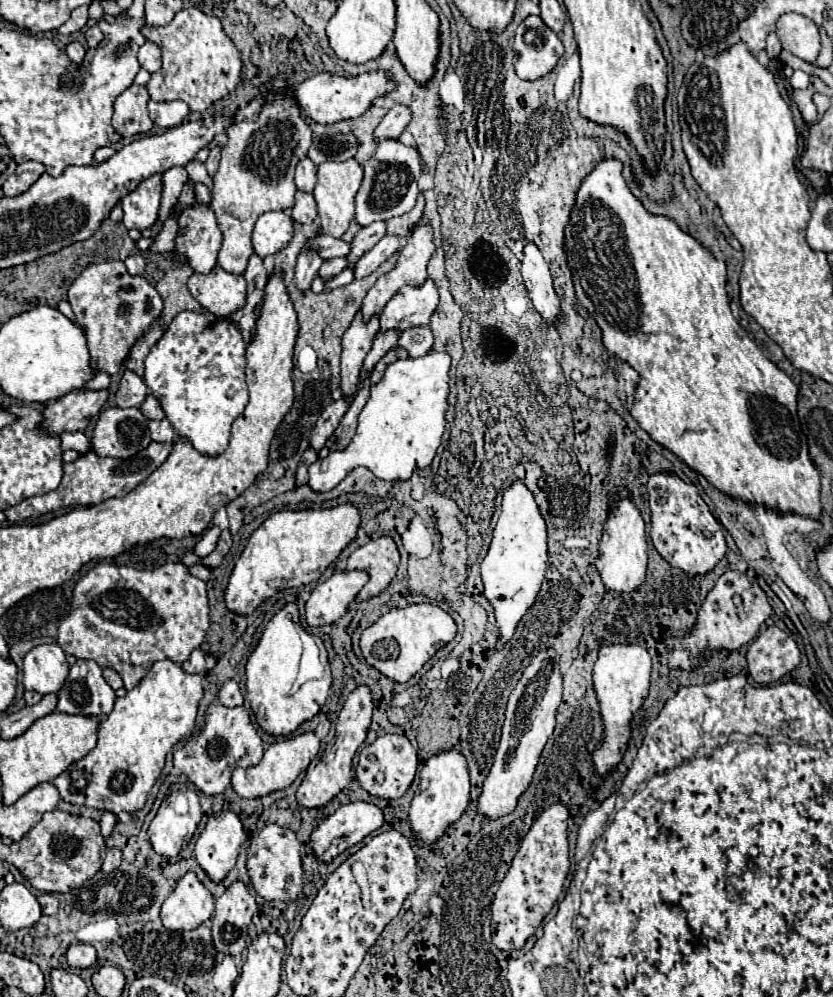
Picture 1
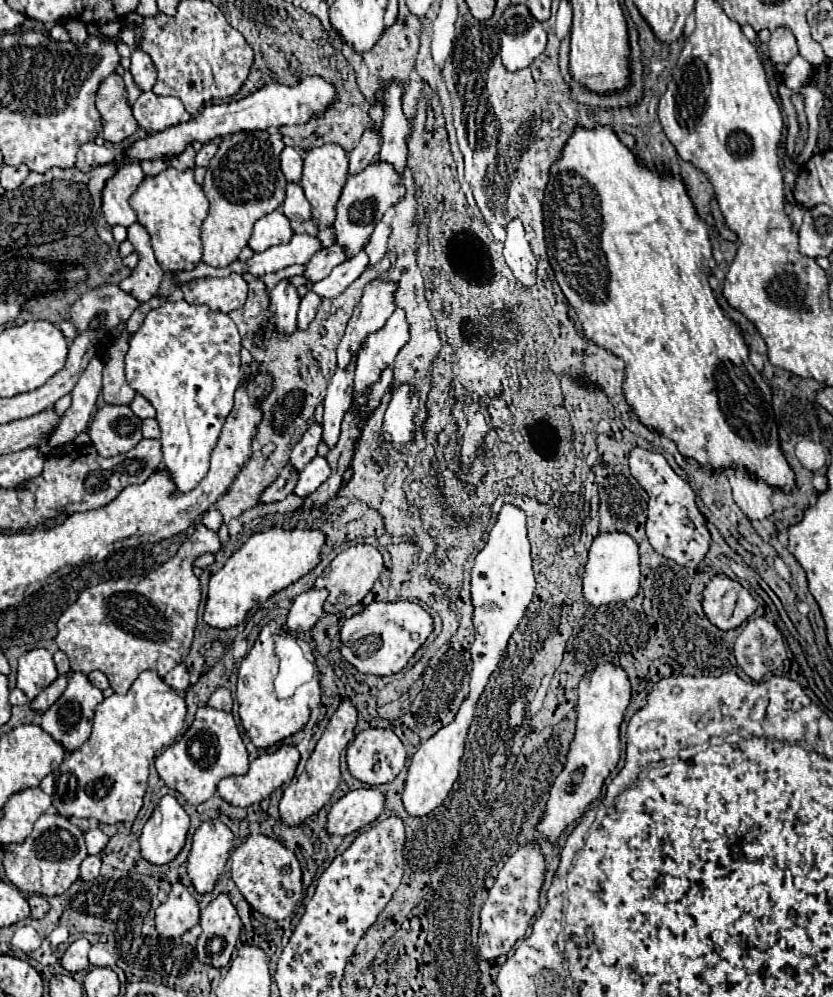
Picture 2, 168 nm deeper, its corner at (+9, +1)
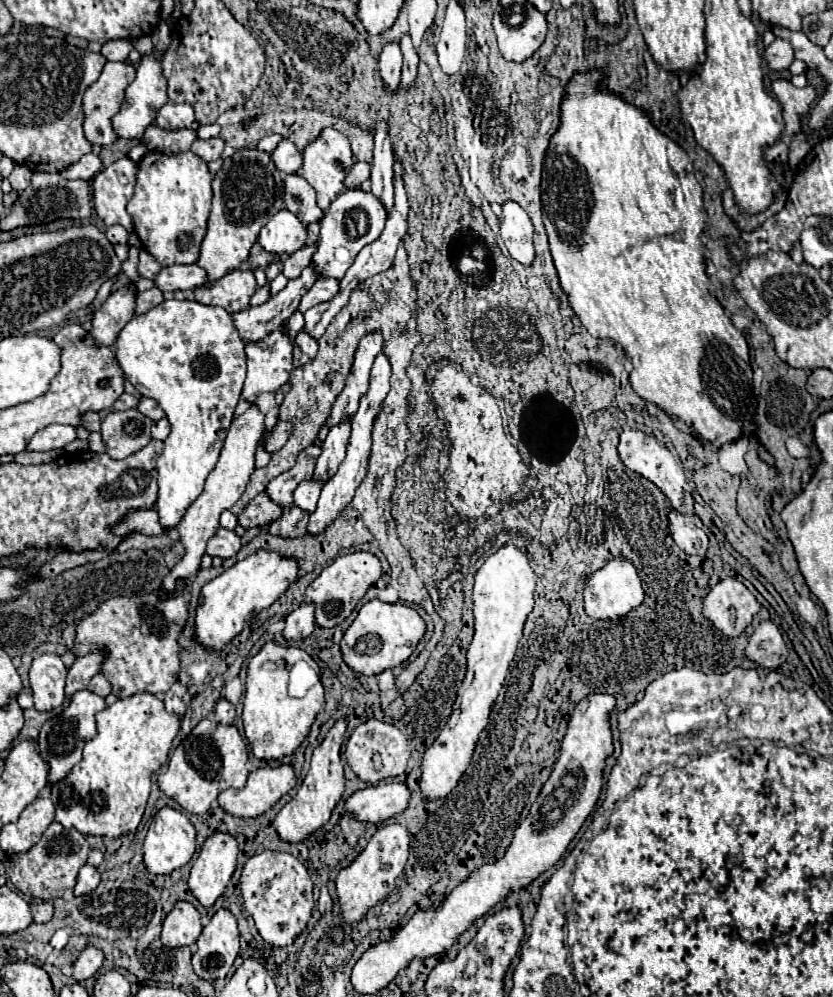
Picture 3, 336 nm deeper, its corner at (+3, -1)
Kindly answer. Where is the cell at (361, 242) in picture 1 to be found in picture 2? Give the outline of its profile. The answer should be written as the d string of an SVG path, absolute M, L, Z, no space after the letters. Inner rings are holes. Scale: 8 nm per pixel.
M335 243L335 245L331 245L331 247L319 251L317 255L313 255L313 259L307 263L307 269L305 269L303 275L305 275L311 283L321 281L321 279L325 279L325 277L333 271L333 267L337 267L337 265L343 263L345 259L347 259L347 255L345 255L343 247L339 247L339 245Z

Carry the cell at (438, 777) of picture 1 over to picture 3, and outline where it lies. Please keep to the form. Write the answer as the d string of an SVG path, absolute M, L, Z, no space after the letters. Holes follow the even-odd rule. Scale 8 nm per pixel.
M505 545L493 553L475 573L473 587L473 615L475 615L475 635L467 649L467 671L465 679L457 689L453 711L447 719L447 725L425 751L423 757L423 775L421 791L427 799L447 797L459 783L461 775L471 763L475 743L481 731L489 723L491 707L503 687L503 681L509 673L509 665L515 657L519 639L523 635L523 623L533 609L533 591L535 591L535 573L529 567L527 555L513 545Z

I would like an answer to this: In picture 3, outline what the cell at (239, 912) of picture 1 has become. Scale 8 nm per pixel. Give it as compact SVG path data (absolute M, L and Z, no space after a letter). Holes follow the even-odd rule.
M219 909L203 927L203 933L197 939L197 951L193 953L193 971L205 981L225 979L233 967L237 953L237 919L227 909Z

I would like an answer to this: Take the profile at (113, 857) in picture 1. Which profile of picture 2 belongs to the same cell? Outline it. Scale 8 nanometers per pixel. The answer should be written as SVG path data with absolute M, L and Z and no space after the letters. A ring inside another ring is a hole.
M89 855L81 863L81 879L85 879L85 881L99 877L99 871L101 871L101 857L99 855Z

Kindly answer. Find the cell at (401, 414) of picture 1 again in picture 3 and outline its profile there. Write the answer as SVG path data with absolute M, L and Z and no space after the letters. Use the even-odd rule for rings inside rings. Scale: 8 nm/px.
M313 479L303 481L297 489L295 489L295 505L307 513L313 513L313 509L317 507L317 499L321 493L323 483L317 483Z

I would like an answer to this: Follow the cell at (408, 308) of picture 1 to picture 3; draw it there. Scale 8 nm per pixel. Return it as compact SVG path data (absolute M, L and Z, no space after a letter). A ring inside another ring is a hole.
M379 353L375 363L373 363L373 369L371 369L369 391L367 391L367 395L361 397L359 409L351 419L351 439L347 443L347 455L345 455L343 463L339 465L339 471L323 485L317 509L309 515L309 523L307 523L307 533L309 535L323 533L339 517L339 513L351 503L357 487L361 485L361 481L363 481L363 477L367 473L369 457L371 457L371 427L373 427L373 421L375 421L375 417L377 417L379 409L381 409L381 403L383 403L385 395L389 393L389 377L391 377L391 365L389 365L387 357L383 353Z

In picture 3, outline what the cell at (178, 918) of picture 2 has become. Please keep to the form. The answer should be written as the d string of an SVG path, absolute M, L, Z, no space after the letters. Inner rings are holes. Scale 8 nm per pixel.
M179 901L171 913L167 913L163 931L161 931L161 941L169 949L181 949L189 947L197 941L201 935L201 915L199 911L187 903Z

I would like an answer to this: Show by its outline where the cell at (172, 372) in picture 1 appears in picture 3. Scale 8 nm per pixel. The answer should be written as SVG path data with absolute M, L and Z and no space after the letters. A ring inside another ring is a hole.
M163 301L143 315L135 315L115 339L115 357L125 373L125 377L135 385L143 397L155 399L169 423L171 433L165 439L163 453L157 459L157 485L159 497L155 509L165 531L171 531L179 525L187 507L201 495L207 475L217 463L221 445L227 437L227 429L233 419L233 411L241 399L241 389L245 381L245 341L239 337L231 315L221 307L201 305L197 301Z

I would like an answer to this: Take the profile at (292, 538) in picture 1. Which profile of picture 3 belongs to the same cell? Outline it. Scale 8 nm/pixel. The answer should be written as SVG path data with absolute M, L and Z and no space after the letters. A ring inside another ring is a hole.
M257 551L255 555L235 563L223 575L211 579L201 589L201 601L195 609L195 641L205 645L205 649L221 651L233 637L237 637L243 627L251 623L255 613L271 607L297 579L297 561L283 559L273 551Z

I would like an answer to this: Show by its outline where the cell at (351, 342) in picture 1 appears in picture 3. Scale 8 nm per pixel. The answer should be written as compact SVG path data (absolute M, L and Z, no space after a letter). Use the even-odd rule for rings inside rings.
M349 421L341 423L329 431L327 439L323 441L323 449L317 459L317 465L315 465L317 481L325 483L329 477L333 477L337 473L337 467L345 457L345 445L349 441L349 431L351 431Z

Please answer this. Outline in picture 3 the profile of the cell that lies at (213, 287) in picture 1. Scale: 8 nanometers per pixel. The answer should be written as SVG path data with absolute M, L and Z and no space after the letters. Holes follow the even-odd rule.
M235 269L215 281L211 287L197 287L195 301L203 305L223 307L227 313L237 313L249 307L249 299L255 293L257 283L253 271Z

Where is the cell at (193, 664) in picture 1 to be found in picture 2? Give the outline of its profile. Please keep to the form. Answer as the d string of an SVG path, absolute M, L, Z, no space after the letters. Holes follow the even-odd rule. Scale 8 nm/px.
M179 663L175 669L171 669L171 671L163 677L163 681L165 681L167 685L171 685L175 691L185 693L187 687L189 687L189 671L187 671L185 663Z

